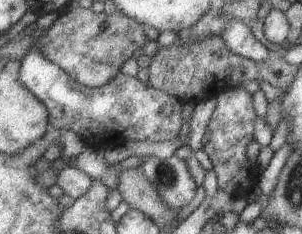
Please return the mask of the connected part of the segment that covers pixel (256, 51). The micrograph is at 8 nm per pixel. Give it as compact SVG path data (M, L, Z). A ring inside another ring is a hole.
M232 18L219 36L224 40L226 47L232 53L238 54L239 56L257 62L264 61L273 56L269 49L260 44L252 36L249 24L245 24L237 18Z

